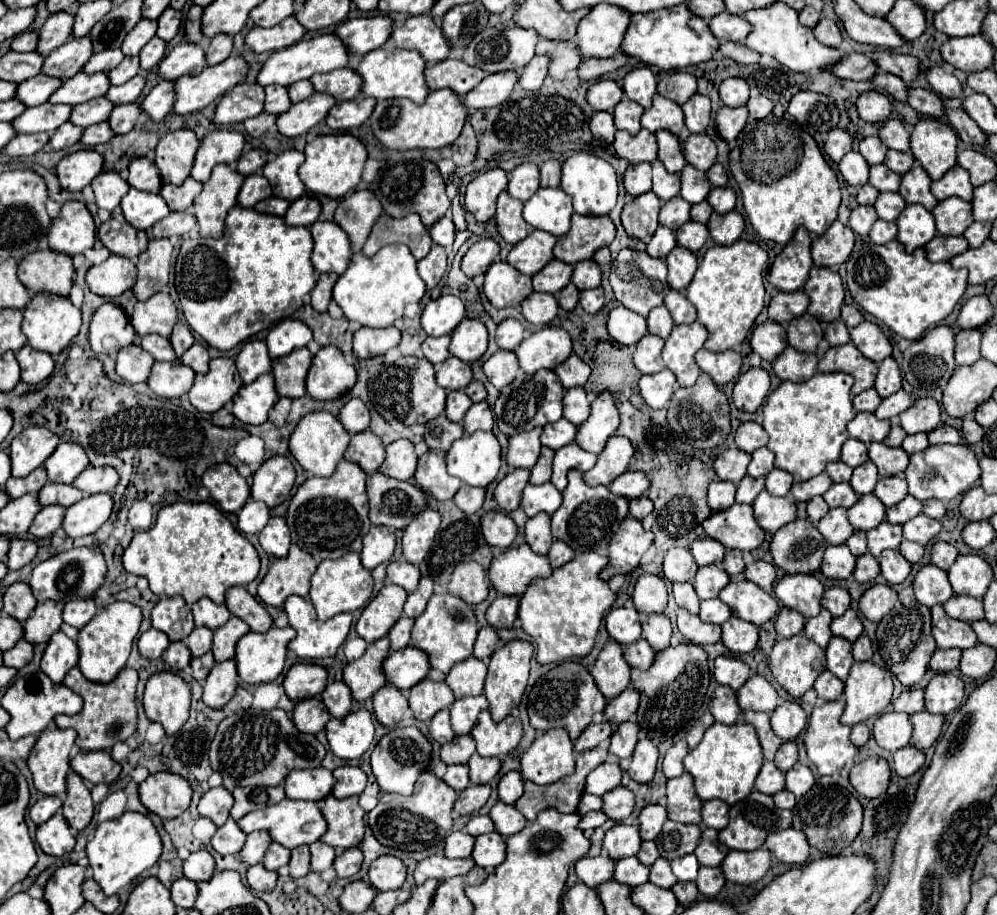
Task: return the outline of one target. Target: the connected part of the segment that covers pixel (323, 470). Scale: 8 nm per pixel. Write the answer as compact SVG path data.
M311 412L311 414L303 416L289 440L291 454L311 476L331 476L335 472L339 460L343 458L343 452L347 446L349 446L347 430L329 412Z

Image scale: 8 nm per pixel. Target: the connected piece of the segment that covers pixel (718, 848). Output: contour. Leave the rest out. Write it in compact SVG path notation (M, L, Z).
M703 828L701 842L695 848L695 856L697 856L699 864L703 864L703 866L721 866L723 858L727 856L729 848L723 846L723 844L719 844L717 834L719 832L713 830L713 828Z

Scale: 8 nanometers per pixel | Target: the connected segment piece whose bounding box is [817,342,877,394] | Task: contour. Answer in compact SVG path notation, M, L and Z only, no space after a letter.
M853 342L829 348L825 356L819 360L819 372L845 372L855 378L853 394L861 394L863 390L873 388L877 376L877 364L867 360Z

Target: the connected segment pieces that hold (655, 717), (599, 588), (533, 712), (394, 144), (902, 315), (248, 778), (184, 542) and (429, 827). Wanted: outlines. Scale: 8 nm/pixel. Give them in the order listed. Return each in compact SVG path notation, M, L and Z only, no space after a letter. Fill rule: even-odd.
M679 644L657 652L655 662L647 670L631 670L631 682L641 692L641 704L637 710L637 722L645 734L655 740L677 742L685 738L685 732L701 718L705 692L709 688L707 654L701 646Z
M583 552L563 568L557 568L549 578L533 578L527 592L521 596L519 618L523 630L537 644L537 662L553 664L565 658L583 658L595 644L597 630L603 614L615 602L609 584L599 578L601 570L609 564L597 552Z
M567 662L557 664L547 674L543 674L535 686L529 692L527 712L529 722L537 730L551 730L551 728L565 728L569 732L569 738L575 740L589 724L595 712L601 712L605 708L605 698L595 686L593 676L587 672L585 666L579 662Z
M443 88L443 90L429 92L423 104L415 104L407 98L377 102L371 114L371 130L375 138L385 148L391 148L391 150L413 150L413 148L439 150L443 146L453 144L459 138L465 120L467 120L467 110L461 104L461 98L455 92Z
M897 240L887 242L883 246L877 246L871 242L871 244L857 246L853 250L853 254L849 256L847 288L863 312L869 312L879 322L887 324L895 334L899 334L907 340L919 340L927 330L935 328L941 320L945 320L953 312L955 304L959 302L959 298L963 296L963 292L967 288L967 270L965 268L955 270L949 262L933 264L927 260L927 254L923 248L915 250L913 254L907 254L903 244L899 244Z
M275 708L271 712L245 710L241 714L227 716L211 742L209 760L211 768L223 776L223 786L231 792L235 804L231 808L231 818L239 820L251 810L267 808L285 798L283 786L279 786L289 770L293 768L317 768L325 758L325 748L313 734L303 734L295 728L285 710ZM247 786L247 788L237 788ZM275 786L275 788L265 788Z
M175 502L159 510L157 522L151 530L133 536L129 548L123 554L123 566L129 574L149 580L149 588L159 598L181 596L187 604L209 596L215 604L223 604L225 590L231 586L247 586L259 574L259 556L253 544L235 530L229 518L211 502Z
M431 770L419 774L419 780L415 782L415 790L411 796L399 796L399 794L383 794L379 798L379 804L369 812L369 826L375 834L375 838L389 846L399 850L425 850L429 846L439 844L451 830L453 818L453 802L457 800L457 794L451 786L447 786L441 778L437 778Z

